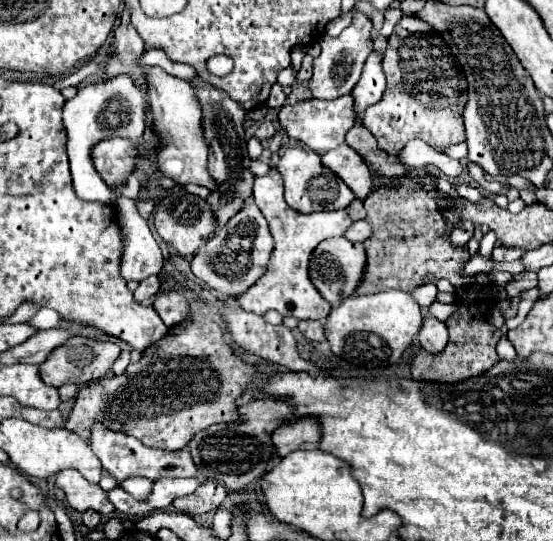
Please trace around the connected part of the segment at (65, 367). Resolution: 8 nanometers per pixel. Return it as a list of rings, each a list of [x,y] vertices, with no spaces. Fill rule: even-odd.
[[[71,337],[65,345],[55,347],[49,357],[39,365],[39,377],[45,385],[61,387],[65,383],[75,385],[87,385],[97,379],[101,379],[113,365],[113,361],[119,357],[121,349],[115,343],[109,341],[95,341],[95,339],[83,339],[83,337]]]

